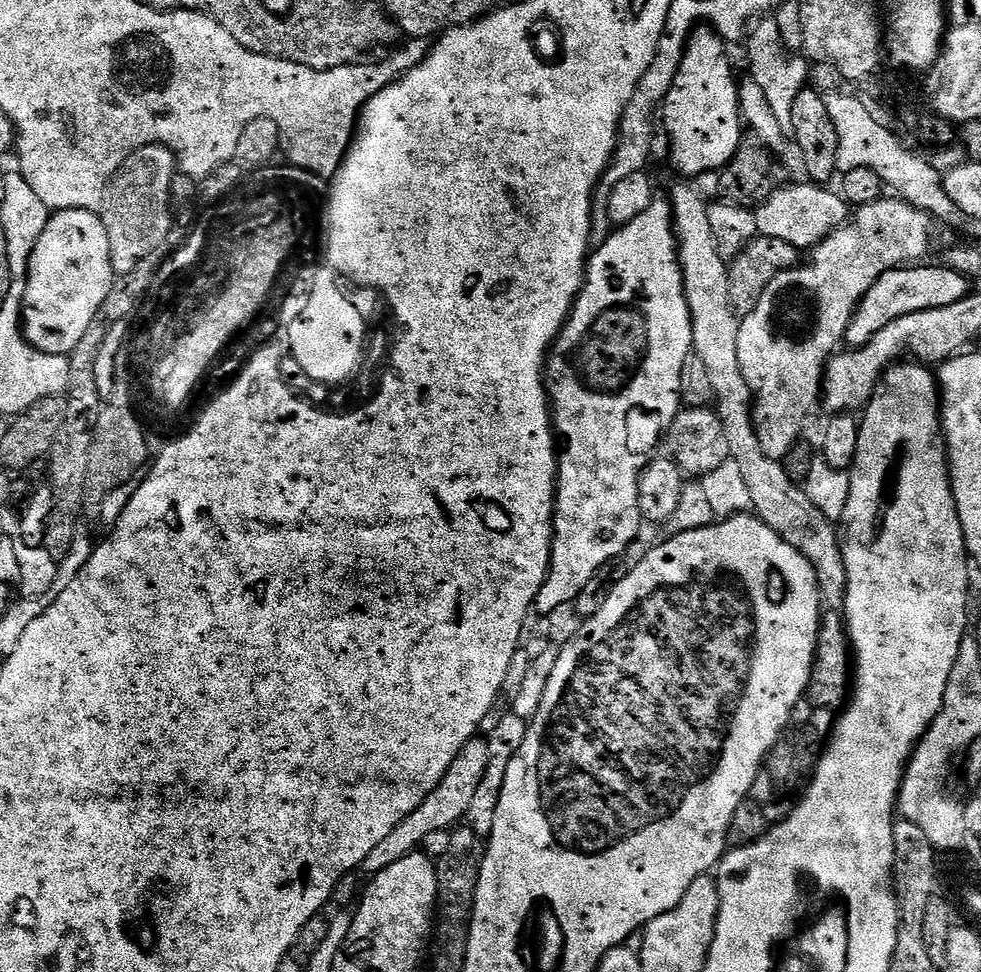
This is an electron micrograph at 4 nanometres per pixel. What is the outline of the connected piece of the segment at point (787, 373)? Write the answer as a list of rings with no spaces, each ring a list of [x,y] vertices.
[[[881,198],[864,207],[857,207],[850,222],[833,231],[814,248],[812,264],[805,263],[775,276],[766,286],[757,308],[741,319],[738,362],[748,384],[755,385],[756,380],[760,380],[758,395],[752,405],[752,425],[756,428],[762,450],[774,460],[785,459],[784,455],[795,446],[804,428],[804,419],[811,414],[815,404],[817,407],[822,396],[825,367],[841,347],[848,324],[864,295],[878,282],[880,275],[892,268],[923,261],[932,244],[932,217],[902,199],[891,199]]]

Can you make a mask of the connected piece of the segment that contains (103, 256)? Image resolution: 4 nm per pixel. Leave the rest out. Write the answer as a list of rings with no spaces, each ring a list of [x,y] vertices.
[[[77,208],[49,215],[46,230],[42,230],[42,238],[38,238],[32,258],[28,261],[27,278],[22,305],[24,337],[29,344],[46,354],[71,356],[90,329],[114,281],[110,238],[101,217],[95,211]]]

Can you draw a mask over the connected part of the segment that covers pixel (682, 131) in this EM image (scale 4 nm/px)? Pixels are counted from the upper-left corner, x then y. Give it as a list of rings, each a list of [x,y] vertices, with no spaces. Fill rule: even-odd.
[[[696,30],[692,33],[677,77],[674,78],[669,94],[662,103],[664,124],[668,127],[668,140],[672,143],[672,164],[684,178],[696,178],[692,176],[700,176],[703,172],[719,173],[734,158],[742,141],[738,77],[732,73],[725,42],[714,31],[705,31]]]

